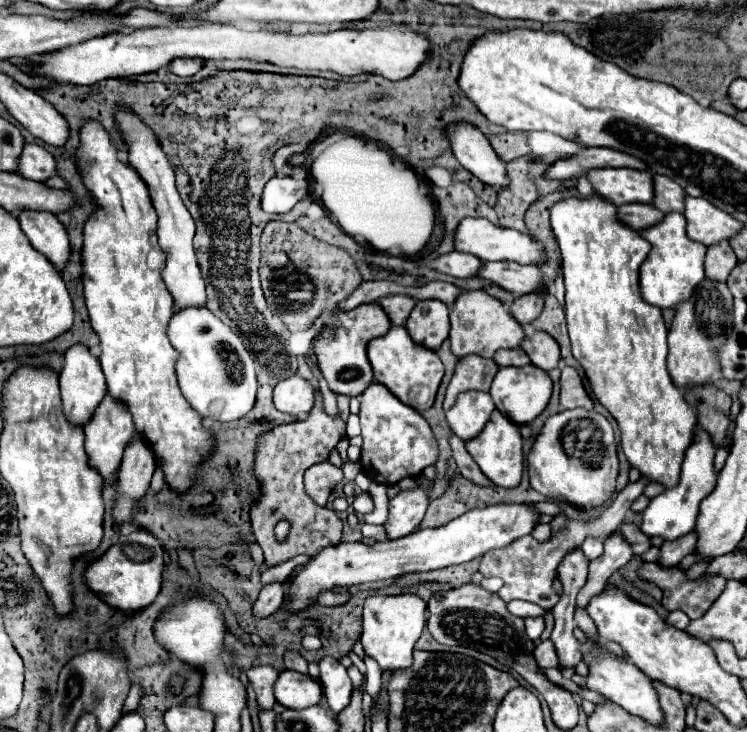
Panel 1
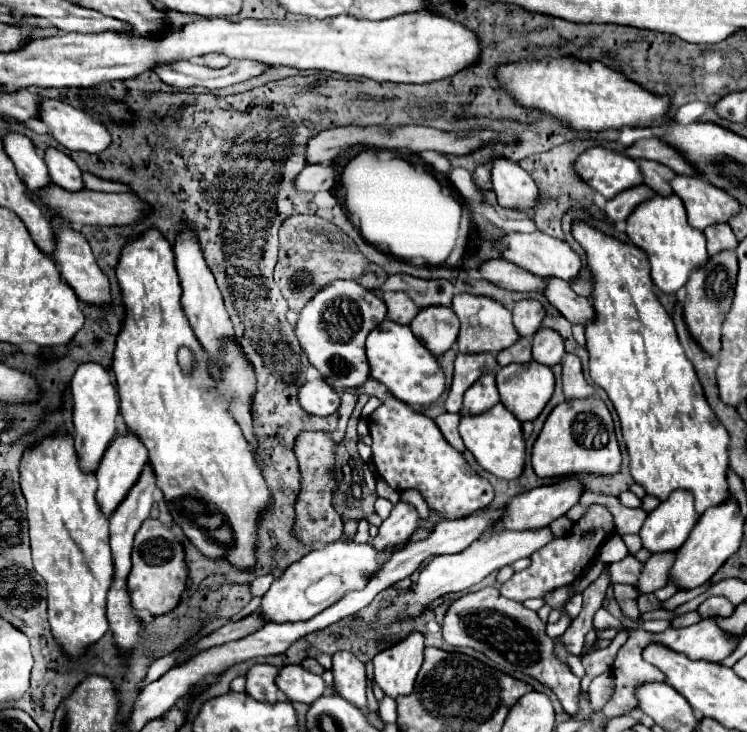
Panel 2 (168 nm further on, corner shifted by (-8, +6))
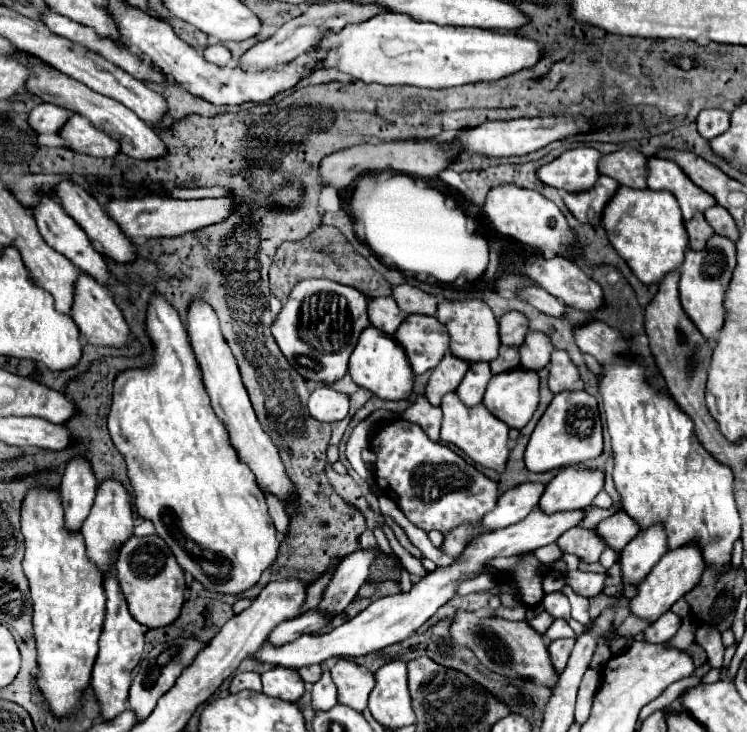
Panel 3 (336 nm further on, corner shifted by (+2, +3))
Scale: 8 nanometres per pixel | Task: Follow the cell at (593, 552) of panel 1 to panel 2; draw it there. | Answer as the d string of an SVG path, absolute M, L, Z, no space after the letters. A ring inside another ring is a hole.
M618 534L606 538L606 542L598 550L598 558L604 560L606 564L618 562L618 560L622 560L626 556L628 556L628 548L626 548L626 544L622 542L622 538Z

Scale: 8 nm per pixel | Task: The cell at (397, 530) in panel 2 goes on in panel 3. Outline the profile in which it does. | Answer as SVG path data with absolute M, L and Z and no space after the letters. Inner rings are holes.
M360 547L354 553L346 555L340 561L334 577L330 579L318 607L332 615L342 613L352 603L362 581L368 579L370 565L374 563L374 559L376 559L376 551L372 547L368 547L368 549Z

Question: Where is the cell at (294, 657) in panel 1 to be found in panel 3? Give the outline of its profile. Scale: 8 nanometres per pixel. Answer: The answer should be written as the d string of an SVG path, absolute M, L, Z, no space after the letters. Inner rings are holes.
M308 665L308 667L298 669L298 673L300 673L300 677L302 677L306 683L316 683L316 681L320 679L322 669L320 669L320 665Z

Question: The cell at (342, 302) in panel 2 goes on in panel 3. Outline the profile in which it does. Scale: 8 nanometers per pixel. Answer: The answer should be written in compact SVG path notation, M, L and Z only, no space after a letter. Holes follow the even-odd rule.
M328 279L300 281L272 325L274 339L304 379L332 385L348 373L348 357L354 351L358 335L370 325L366 303L368 299L354 287Z

